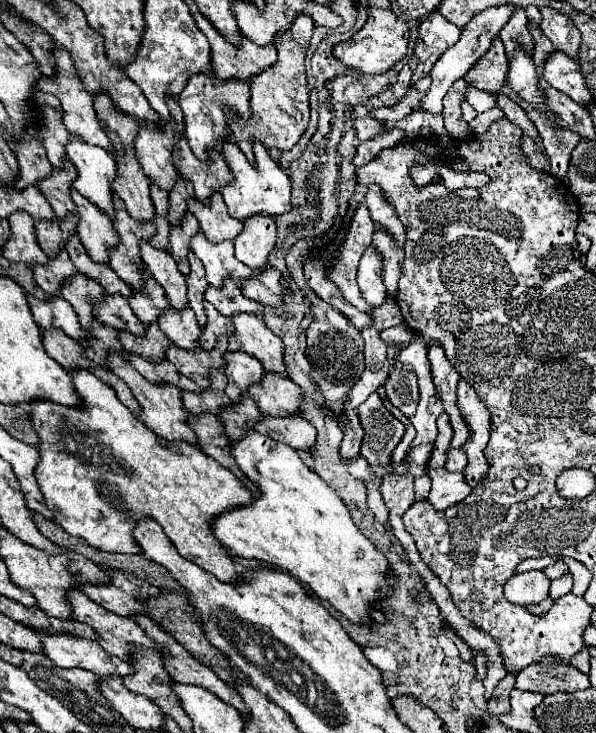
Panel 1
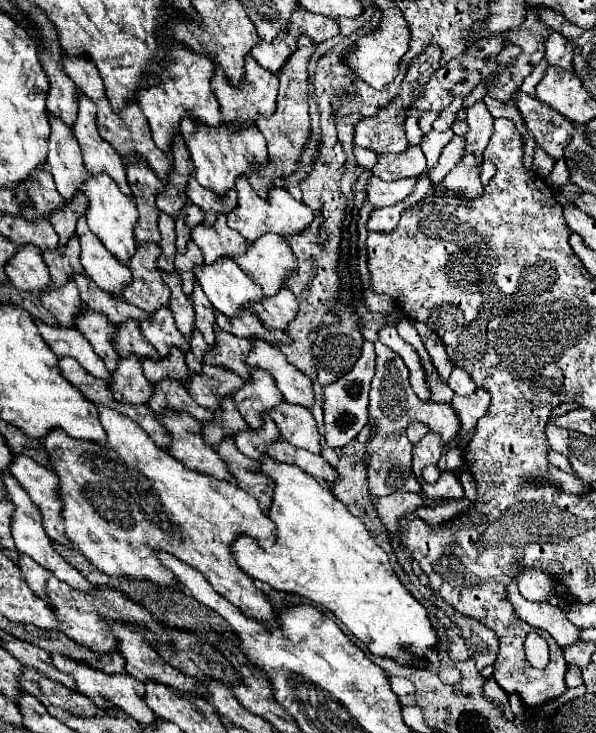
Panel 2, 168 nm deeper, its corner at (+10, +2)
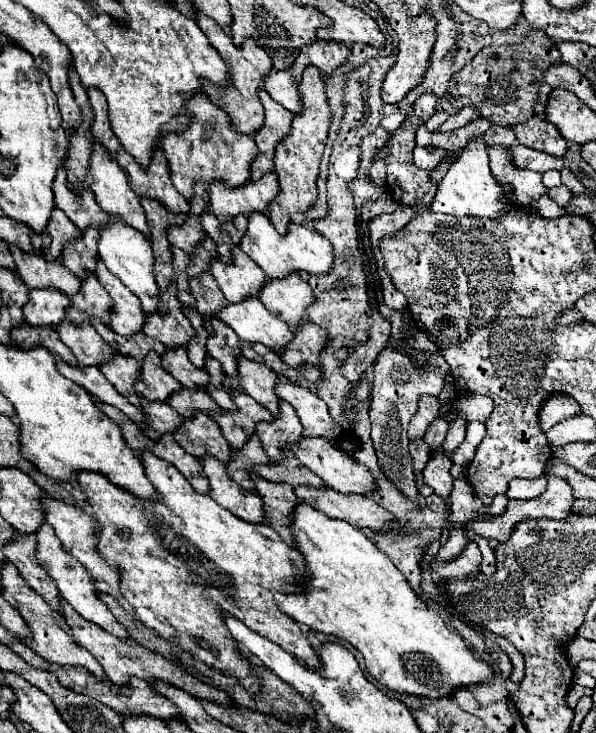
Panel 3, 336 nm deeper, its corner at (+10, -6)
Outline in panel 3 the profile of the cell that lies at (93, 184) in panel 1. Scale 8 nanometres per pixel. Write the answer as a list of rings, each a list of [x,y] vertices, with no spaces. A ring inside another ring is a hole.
[[[110,219],[110,225],[106,229],[100,229],[98,251],[100,251],[100,259],[104,261],[108,271],[114,273],[132,293],[138,295],[138,299],[142,301],[144,311],[146,313],[158,313],[158,309],[160,309],[160,299],[158,299],[160,289],[156,285],[156,277],[152,275],[154,255],[152,255],[150,241],[140,231],[128,227],[126,223]]]

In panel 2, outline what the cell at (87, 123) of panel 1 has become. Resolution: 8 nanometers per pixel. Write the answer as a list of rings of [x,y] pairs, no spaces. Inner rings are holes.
[[[80,93],[76,99],[80,99],[80,111],[76,117],[76,125],[72,125],[72,131],[82,149],[82,159],[84,159],[88,173],[92,173],[92,175],[108,173],[118,183],[122,193],[132,197],[130,187],[124,179],[126,171],[124,171],[120,155],[116,155],[116,149],[108,147],[108,143],[104,143],[104,139],[100,139],[100,133],[96,127],[96,105]]]

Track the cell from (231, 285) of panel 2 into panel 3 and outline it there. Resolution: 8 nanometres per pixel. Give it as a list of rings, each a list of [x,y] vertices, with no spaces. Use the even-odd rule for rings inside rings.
[[[256,297],[244,299],[242,303],[230,303],[216,317],[232,327],[242,341],[262,343],[276,353],[282,353],[294,339],[290,327],[272,315]]]

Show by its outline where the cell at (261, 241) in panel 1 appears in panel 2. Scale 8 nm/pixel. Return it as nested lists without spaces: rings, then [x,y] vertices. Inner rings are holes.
[[[272,233],[256,239],[256,243],[248,243],[248,251],[236,255],[234,261],[262,287],[264,295],[274,295],[284,285],[290,271],[296,269],[296,257],[284,237]]]

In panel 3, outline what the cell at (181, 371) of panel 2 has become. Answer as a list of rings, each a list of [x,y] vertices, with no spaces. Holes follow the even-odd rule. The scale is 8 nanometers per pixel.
[[[182,389],[178,393],[174,393],[170,399],[168,399],[168,405],[174,407],[182,417],[186,419],[192,419],[196,415],[196,411],[202,411],[202,413],[210,413],[214,411],[216,415],[222,413],[222,409],[212,401],[212,397],[204,391],[204,389],[198,389],[198,391],[192,391],[192,389]]]

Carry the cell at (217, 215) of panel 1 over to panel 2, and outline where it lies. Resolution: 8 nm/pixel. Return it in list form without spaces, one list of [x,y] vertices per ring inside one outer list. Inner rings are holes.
[[[218,215],[212,225],[196,225],[192,229],[192,241],[202,249],[204,263],[212,263],[216,257],[234,257],[246,249],[246,239],[226,225],[226,217]]]

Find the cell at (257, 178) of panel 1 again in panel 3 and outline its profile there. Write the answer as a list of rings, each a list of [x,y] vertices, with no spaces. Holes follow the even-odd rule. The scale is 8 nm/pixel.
[[[266,215],[248,217],[248,233],[244,235],[240,247],[254,263],[262,267],[270,279],[284,279],[294,273],[298,275],[300,271],[306,275],[328,275],[334,265],[334,247],[324,235],[314,233],[298,223],[290,223],[288,233],[280,235]]]

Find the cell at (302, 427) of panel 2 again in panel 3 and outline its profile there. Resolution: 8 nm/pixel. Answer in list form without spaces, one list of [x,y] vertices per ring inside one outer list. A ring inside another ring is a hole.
[[[304,437],[294,451],[296,451],[296,457],[302,461],[302,465],[306,465],[310,471],[314,471],[328,487],[332,487],[344,495],[370,495],[378,489],[374,475],[364,465],[356,463],[346,453],[340,453],[338,449],[328,445],[328,441],[324,441],[324,439]]]

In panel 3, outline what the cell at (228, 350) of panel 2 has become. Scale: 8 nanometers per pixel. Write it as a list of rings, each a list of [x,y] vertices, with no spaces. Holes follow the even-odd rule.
[[[246,357],[238,359],[238,373],[240,375],[236,379],[226,377],[224,385],[250,395],[256,403],[260,403],[274,417],[278,417],[280,415],[280,397],[276,395],[278,375],[266,365],[250,361]]]

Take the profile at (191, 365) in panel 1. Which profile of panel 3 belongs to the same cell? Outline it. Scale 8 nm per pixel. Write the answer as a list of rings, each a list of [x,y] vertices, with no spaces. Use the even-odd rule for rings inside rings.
[[[232,391],[232,399],[238,405],[238,411],[224,411],[220,415],[210,415],[222,429],[222,435],[234,449],[242,449],[248,437],[256,431],[260,421],[270,421],[272,415],[260,407],[250,395],[240,395],[240,391]]]

